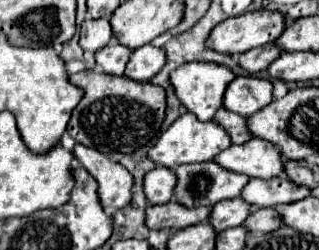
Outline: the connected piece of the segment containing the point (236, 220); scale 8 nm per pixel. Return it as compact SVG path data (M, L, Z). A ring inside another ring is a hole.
M235 197L235 199L225 199L219 201L217 205L213 205L213 213L211 213L211 225L215 227L215 231L223 231L223 229L231 229L231 227L239 227L243 225L243 221L251 215L251 205L243 199L243 197Z

